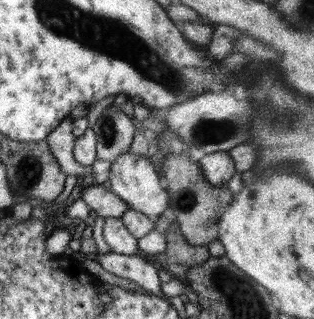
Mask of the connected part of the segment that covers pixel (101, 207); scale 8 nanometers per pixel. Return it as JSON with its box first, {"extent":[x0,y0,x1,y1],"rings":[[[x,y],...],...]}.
{"extent":[82,185,130,217],"rings":[[[91,185],[82,193],[82,200],[101,217],[121,217],[130,207],[113,191]]]}

